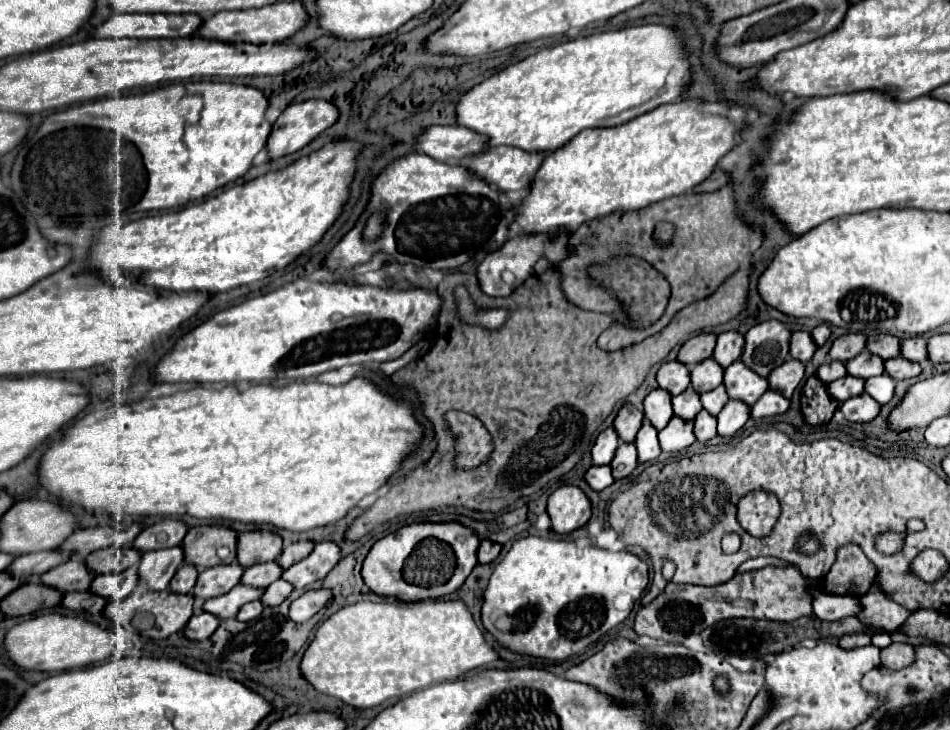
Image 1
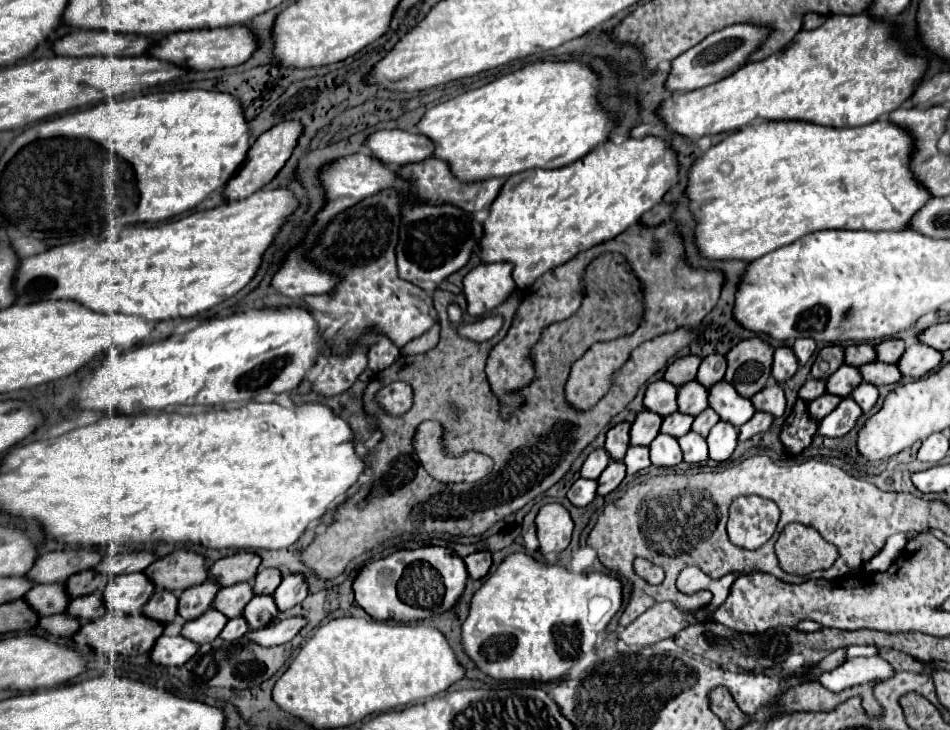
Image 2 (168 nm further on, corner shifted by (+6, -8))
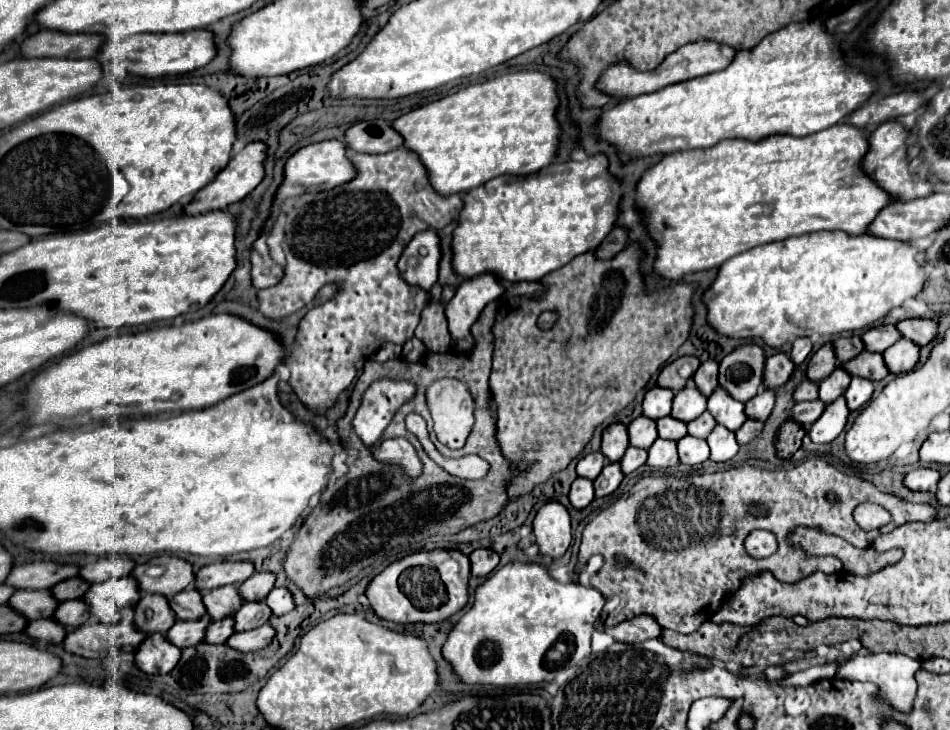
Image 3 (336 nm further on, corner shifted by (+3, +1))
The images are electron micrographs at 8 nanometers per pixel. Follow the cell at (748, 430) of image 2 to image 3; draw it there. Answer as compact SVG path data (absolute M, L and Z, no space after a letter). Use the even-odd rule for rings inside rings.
M748 419L734 435L736 435L736 441L740 443L740 445L746 445L750 439L754 439L760 431L762 431L762 427L764 427L764 423L762 421L754 421L754 419Z

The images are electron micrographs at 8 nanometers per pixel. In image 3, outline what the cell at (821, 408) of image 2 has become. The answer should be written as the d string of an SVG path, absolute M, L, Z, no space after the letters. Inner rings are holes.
M814 399L814 401L808 401L808 403L796 403L792 407L792 415L790 419L800 423L804 429L808 429L824 411L824 403L820 403L820 399Z

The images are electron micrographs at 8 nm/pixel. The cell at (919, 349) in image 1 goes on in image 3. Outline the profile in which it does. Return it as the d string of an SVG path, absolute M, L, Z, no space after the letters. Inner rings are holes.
M880 325L880 327L872 327L862 335L862 343L866 351L876 351L882 353L886 351L890 345L894 345L900 339L900 333L896 331L894 325Z

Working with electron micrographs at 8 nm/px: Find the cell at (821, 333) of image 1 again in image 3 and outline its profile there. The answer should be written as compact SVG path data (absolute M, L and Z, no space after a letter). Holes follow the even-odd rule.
M808 337L796 339L796 341L792 343L792 353L790 353L792 363L794 363L794 365L800 365L800 363L810 355L810 351L812 351L812 343L810 343Z

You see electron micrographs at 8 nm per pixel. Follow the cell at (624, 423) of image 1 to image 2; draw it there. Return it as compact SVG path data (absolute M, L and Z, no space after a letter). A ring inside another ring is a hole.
M619 422L613 428L609 428L607 440L605 440L605 450L609 452L609 456L613 460L623 460L627 448L629 448L629 430L631 430L629 422Z

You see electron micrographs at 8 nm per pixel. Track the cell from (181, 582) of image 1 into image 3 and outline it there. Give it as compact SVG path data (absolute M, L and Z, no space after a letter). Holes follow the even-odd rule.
M144 595L134 607L134 627L146 635L166 633L174 621L176 617L168 611L168 599L162 595Z

